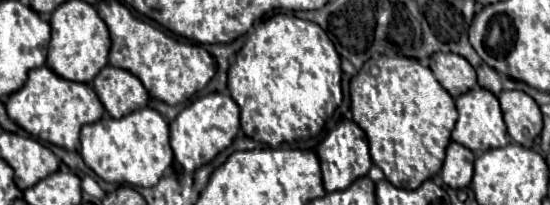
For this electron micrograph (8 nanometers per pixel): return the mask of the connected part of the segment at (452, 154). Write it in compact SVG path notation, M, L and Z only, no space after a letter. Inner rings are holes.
M452 141L446 147L446 159L442 165L442 179L448 187L462 189L472 181L472 167L474 167L474 153Z

